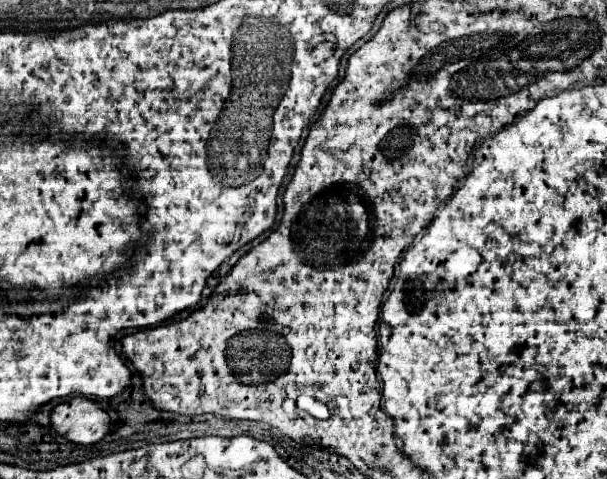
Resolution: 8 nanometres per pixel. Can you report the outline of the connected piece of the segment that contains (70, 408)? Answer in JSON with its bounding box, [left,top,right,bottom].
[51,397,111,445]

